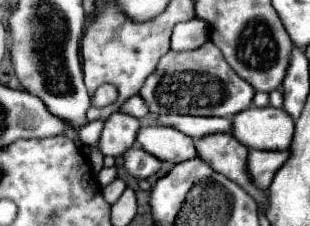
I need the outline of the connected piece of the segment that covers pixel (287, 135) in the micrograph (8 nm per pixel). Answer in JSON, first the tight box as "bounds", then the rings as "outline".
{"bounds":[231,107,293,151],"outline":[[[249,107],[231,121],[231,135],[249,149],[287,151],[293,139],[293,121],[283,109]]]}

